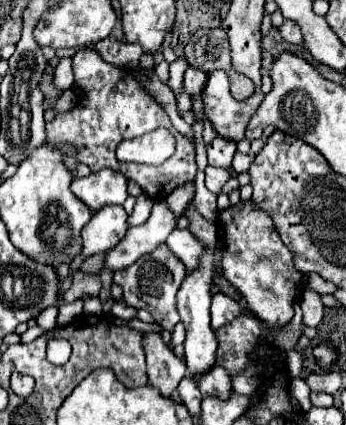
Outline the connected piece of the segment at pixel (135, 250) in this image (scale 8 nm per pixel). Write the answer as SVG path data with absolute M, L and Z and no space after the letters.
M155 200L149 220L127 230L127 236L111 252L107 252L105 266L111 270L123 270L143 254L153 252L155 246L165 242L167 236L175 230L177 220L179 216L167 206L165 200Z

